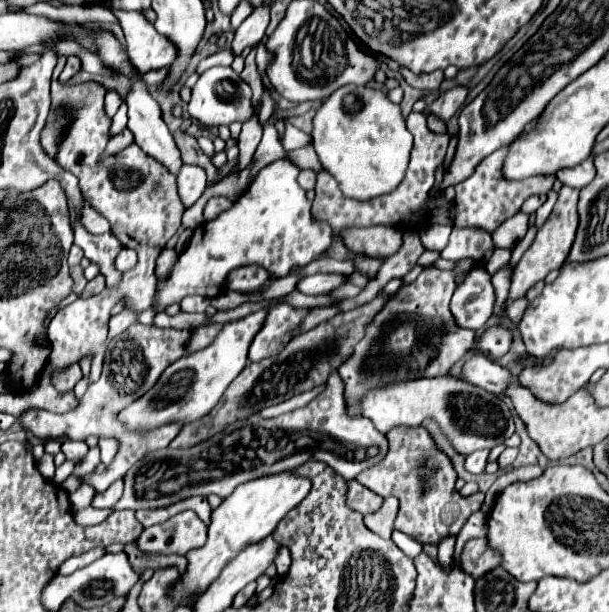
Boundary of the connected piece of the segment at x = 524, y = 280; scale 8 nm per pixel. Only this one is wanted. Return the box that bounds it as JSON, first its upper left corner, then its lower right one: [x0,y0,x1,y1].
[505,186,579,306]

